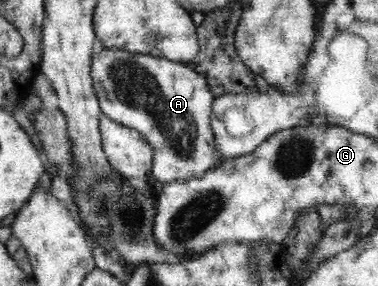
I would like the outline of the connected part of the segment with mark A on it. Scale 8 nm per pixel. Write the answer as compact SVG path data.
M103 46L100 52L93 52L91 74L101 111L109 119L115 120L118 124L136 130L150 143L153 150L152 174L156 182L160 182L160 184L170 184L176 182L176 180L188 180L190 178L204 176L204 173L217 167L216 164L220 162L221 154L220 151L216 151L216 145L214 145L215 135L213 134L211 125L211 112L213 102L216 98L210 90L205 76L200 75L192 65L181 64L164 58L152 58L152 56L148 56L147 54L132 53L126 49L120 49L118 46L116 46L116 48L106 48L106 46Z

